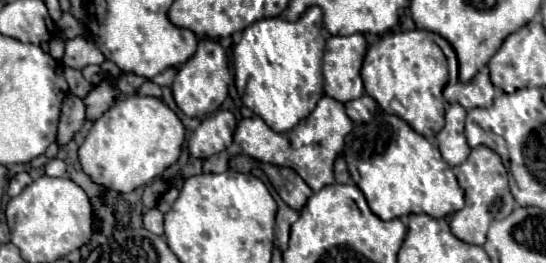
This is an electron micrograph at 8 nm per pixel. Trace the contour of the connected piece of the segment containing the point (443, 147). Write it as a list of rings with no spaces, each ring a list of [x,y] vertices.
[[[448,104],[446,126],[436,136],[440,154],[450,166],[460,166],[470,154],[470,146],[464,134],[464,118],[466,110],[460,104]]]

